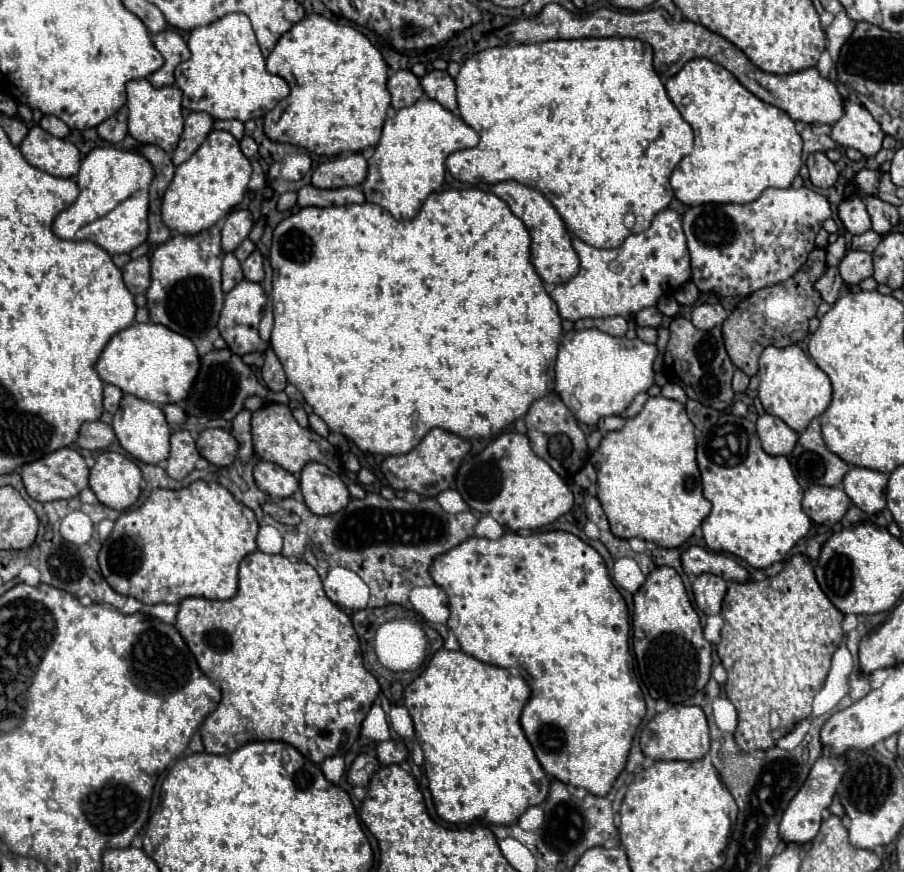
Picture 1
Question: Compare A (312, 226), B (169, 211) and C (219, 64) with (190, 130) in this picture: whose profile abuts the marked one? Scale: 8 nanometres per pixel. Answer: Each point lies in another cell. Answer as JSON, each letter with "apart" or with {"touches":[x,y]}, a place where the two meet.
{"A":"apart","B":{"touches":[196,150]},"C":{"touches":[203,112]}}

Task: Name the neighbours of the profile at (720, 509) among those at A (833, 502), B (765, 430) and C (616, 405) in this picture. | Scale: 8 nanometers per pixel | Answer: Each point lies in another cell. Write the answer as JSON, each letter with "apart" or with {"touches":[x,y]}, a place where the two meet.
{"A":{"touches":[803,510]},"B":{"touches":[763,447]},"C":"apart"}

